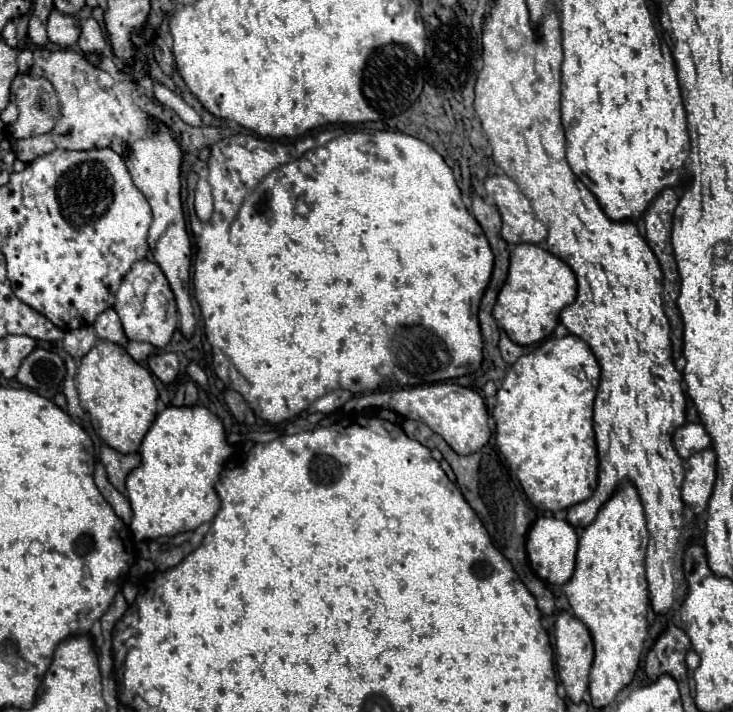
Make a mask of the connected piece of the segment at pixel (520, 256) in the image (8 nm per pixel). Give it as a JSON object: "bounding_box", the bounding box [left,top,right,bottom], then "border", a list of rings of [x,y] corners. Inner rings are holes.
{"bounding_box":[492,242,576,346],"border":[[[522,242],[512,252],[510,274],[506,284],[500,288],[492,316],[502,324],[510,340],[522,346],[535,345],[554,332],[560,310],[576,298],[576,286],[576,276],[562,258],[538,244]]]}

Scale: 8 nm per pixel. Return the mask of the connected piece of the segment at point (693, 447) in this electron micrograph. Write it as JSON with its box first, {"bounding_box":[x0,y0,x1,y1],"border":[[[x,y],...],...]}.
{"bounding_box":[674,424,712,460],"border":[[[684,424],[674,434],[674,444],[676,444],[676,450],[680,452],[680,456],[684,460],[688,460],[694,452],[700,452],[702,448],[710,448],[712,440],[710,440],[710,434],[706,432],[704,424]]]}

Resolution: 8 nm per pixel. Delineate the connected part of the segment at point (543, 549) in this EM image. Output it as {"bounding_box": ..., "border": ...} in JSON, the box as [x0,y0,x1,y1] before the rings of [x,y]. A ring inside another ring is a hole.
{"bounding_box":[528,516,579,584],"border":[[[542,516],[534,522],[528,532],[528,560],[536,574],[550,584],[564,584],[574,572],[574,558],[578,548],[579,537],[575,529],[566,522],[554,516]]]}

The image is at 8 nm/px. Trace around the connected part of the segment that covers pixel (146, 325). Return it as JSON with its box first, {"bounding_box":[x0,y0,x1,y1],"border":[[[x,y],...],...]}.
{"bounding_box":[116,260,178,348],"border":[[[148,260],[134,264],[134,268],[120,284],[116,296],[116,314],[122,322],[122,330],[128,340],[142,340],[156,348],[166,348],[170,344],[178,326],[178,310],[174,292],[158,264]]]}

